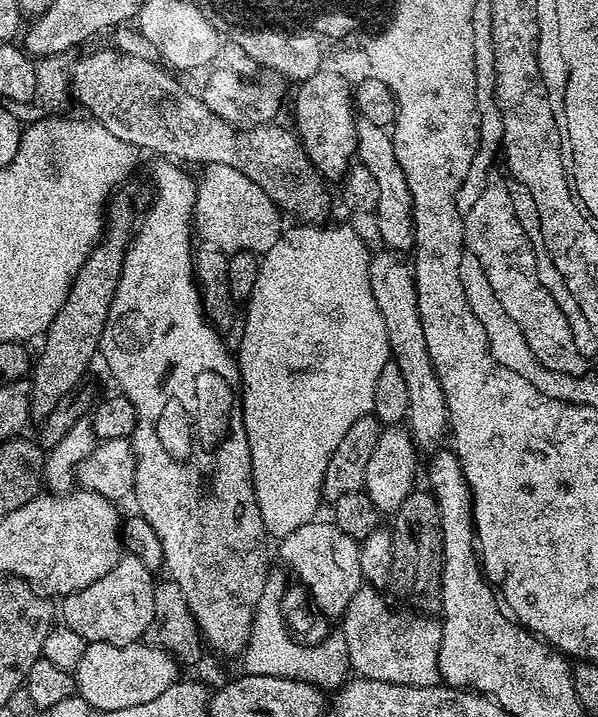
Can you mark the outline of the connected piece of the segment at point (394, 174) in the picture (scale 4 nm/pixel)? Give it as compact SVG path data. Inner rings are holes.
M357 115L355 119L357 128L355 157L377 179L378 206L375 207L372 216L376 219L376 230L383 243L381 245L387 251L404 254L404 251L411 251L415 245L413 198L410 196L410 188L406 183L406 174L403 173L402 166L396 158L391 135L386 134L381 125L370 122L370 118Z

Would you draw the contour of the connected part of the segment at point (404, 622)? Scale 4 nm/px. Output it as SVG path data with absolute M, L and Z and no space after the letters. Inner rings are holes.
M362 586L350 598L342 617L342 635L349 655L349 669L357 677L406 686L434 686L441 683L438 654L442 642L440 620L432 614L403 616L388 605L383 591Z

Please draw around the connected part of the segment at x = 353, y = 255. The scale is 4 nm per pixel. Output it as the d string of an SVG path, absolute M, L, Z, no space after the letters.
M304 222L300 228L285 227L274 246L260 256L258 282L254 282L254 290L248 295L246 307L243 309L246 332L238 353L240 365L240 387L238 403L244 411L246 426L246 442L250 446L250 466L252 467L252 486L254 498L258 502L258 510L262 514L265 533L269 537L283 538L294 534L298 526L306 526L311 520L317 519L316 512L322 505L320 487L326 474L326 466L330 466L330 458L334 450L338 450L338 442L358 422L358 418L369 415L374 406L374 386L378 383L378 374L382 374L382 366L390 363L388 339L386 338L386 322L382 322L382 313L378 311L378 302L374 302L374 290L370 290L370 274L368 262L370 251L364 245L364 240L348 224L325 223L323 226L313 226Z

